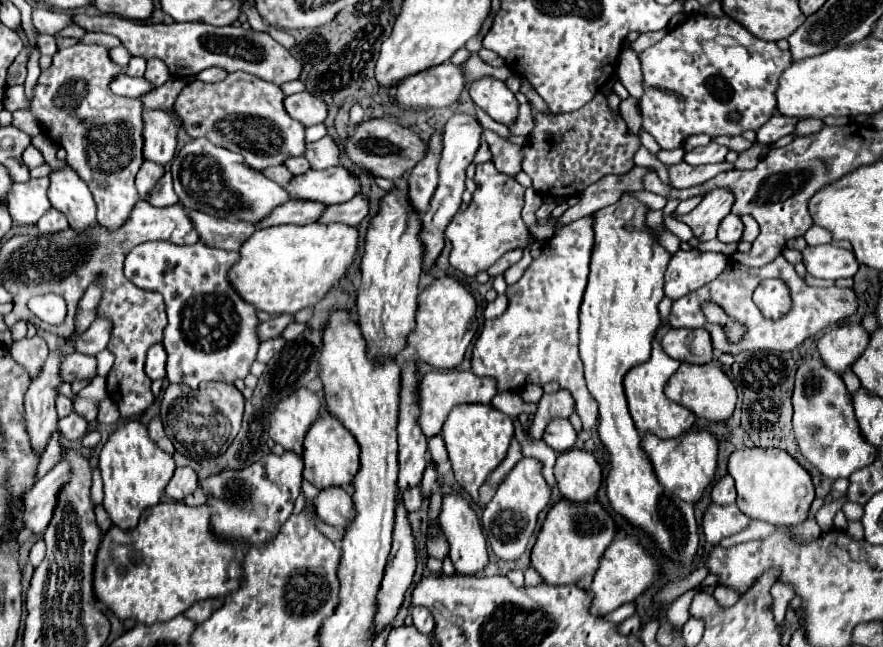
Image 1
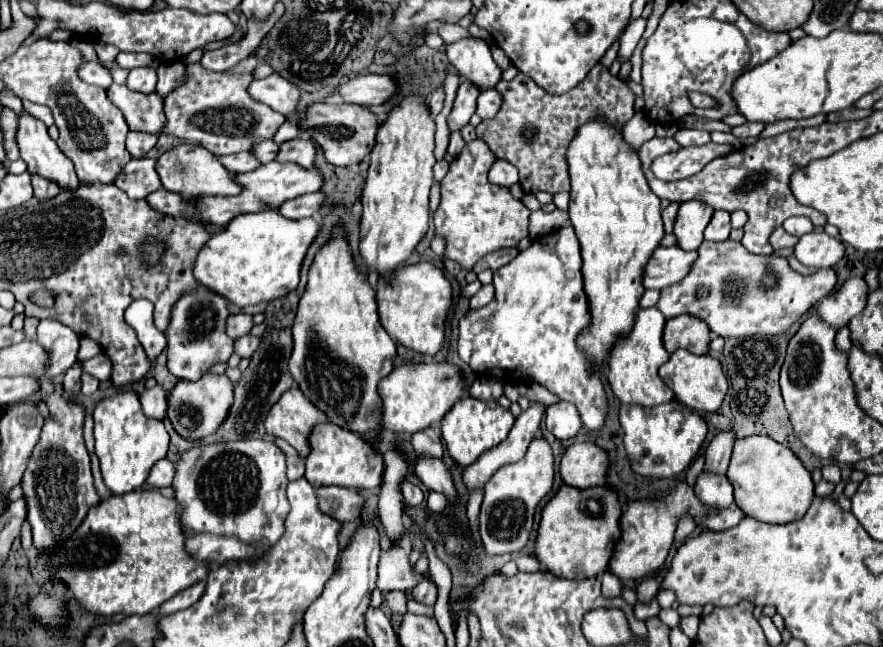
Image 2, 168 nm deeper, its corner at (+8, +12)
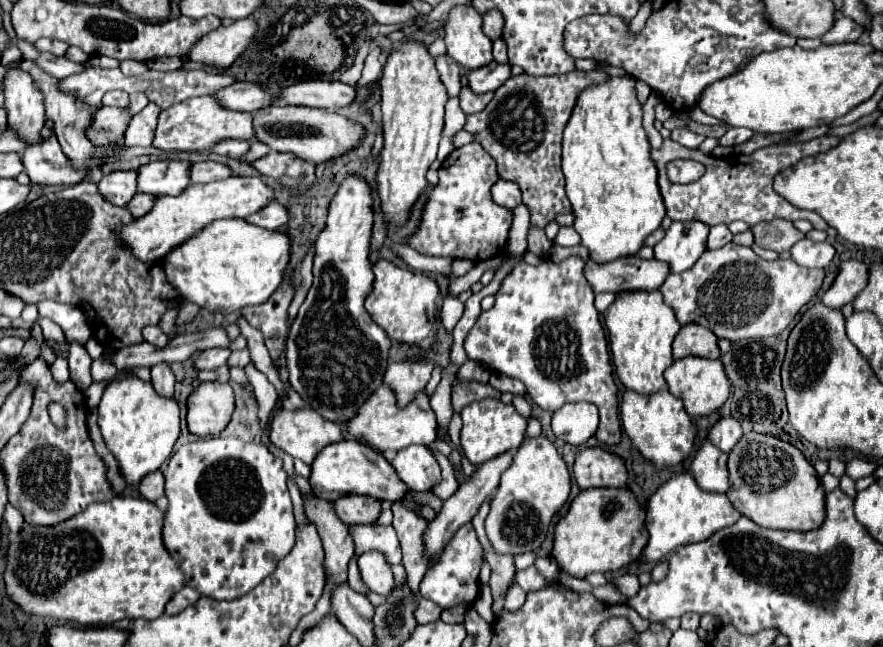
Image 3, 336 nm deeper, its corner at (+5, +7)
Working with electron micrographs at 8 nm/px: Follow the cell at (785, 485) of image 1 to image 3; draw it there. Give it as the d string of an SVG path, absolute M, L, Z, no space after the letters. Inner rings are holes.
M748 433L736 443L728 455L730 491L726 493L732 505L748 519L768 529L788 529L788 531L812 531L824 521L824 491L820 491L820 479L814 467L804 459L804 455L790 443L780 441L770 435Z

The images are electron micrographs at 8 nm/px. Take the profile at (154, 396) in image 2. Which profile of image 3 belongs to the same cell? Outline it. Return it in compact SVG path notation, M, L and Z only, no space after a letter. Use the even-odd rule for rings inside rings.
M166 363L152 367L152 385L160 397L174 395L174 375Z

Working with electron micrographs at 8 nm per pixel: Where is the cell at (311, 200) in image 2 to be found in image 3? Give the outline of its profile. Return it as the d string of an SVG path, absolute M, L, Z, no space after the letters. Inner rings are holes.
M272 201L272 205L268 205L268 209L264 209L262 213L254 213L252 217L246 217L246 219L260 227L266 227L266 229L278 229L280 225L286 225L290 221L290 213L282 203Z

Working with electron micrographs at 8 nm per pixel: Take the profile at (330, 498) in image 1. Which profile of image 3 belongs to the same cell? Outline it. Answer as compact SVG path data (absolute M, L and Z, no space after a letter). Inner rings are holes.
M340 497L340 501L334 503L334 511L338 519L346 525L364 525L374 523L380 515L380 501L372 497Z

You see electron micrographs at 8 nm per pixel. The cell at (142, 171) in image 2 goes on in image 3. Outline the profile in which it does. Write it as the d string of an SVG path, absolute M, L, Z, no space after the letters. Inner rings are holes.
M114 171L102 177L100 185L100 193L104 193L104 197L108 201L112 201L114 205L126 207L130 203L130 199L138 193L138 171Z

